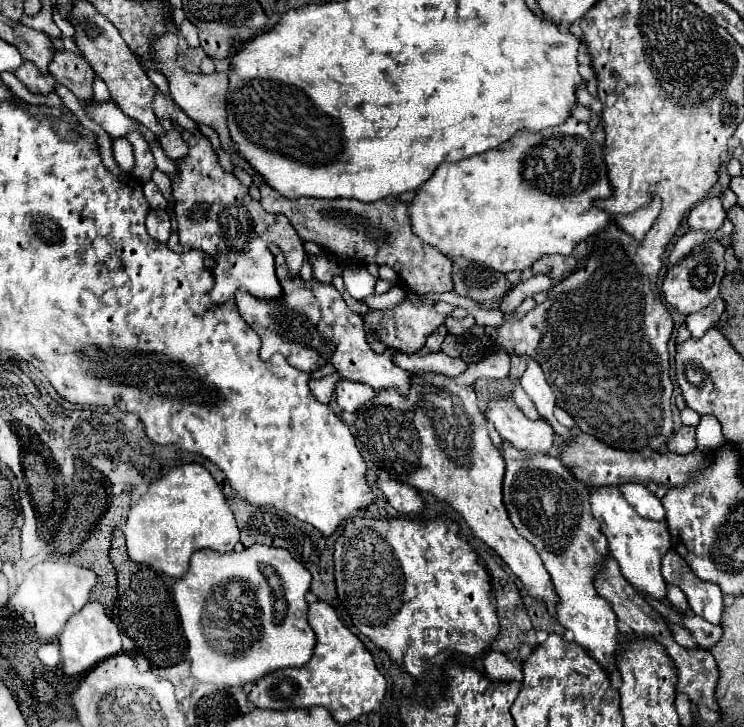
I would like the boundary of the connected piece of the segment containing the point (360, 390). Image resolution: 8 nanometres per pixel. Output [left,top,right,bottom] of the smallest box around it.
[336,379,376,411]

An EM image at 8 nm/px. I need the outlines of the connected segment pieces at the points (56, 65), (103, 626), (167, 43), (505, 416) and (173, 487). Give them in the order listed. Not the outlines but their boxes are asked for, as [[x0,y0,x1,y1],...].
[[48,51,94,101],[58,601,122,675],[154,31,240,155],[486,397,554,453],[124,463,240,579]]

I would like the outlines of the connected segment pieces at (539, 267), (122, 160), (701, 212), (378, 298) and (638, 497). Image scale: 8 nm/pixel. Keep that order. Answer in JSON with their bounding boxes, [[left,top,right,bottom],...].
[[532,255,578,279],[112,137,132,169],[688,197,726,233],[364,287,406,311],[618,483,664,521]]

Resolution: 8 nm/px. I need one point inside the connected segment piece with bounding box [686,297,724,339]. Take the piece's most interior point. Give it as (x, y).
(698, 323)

